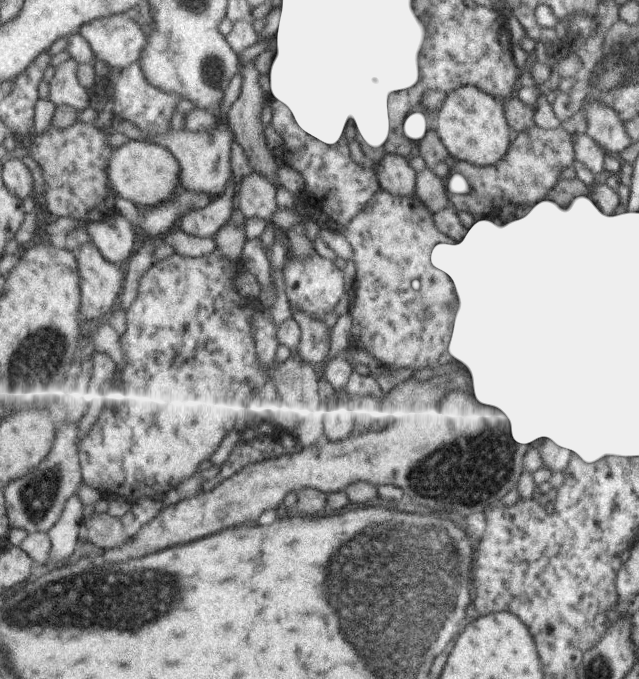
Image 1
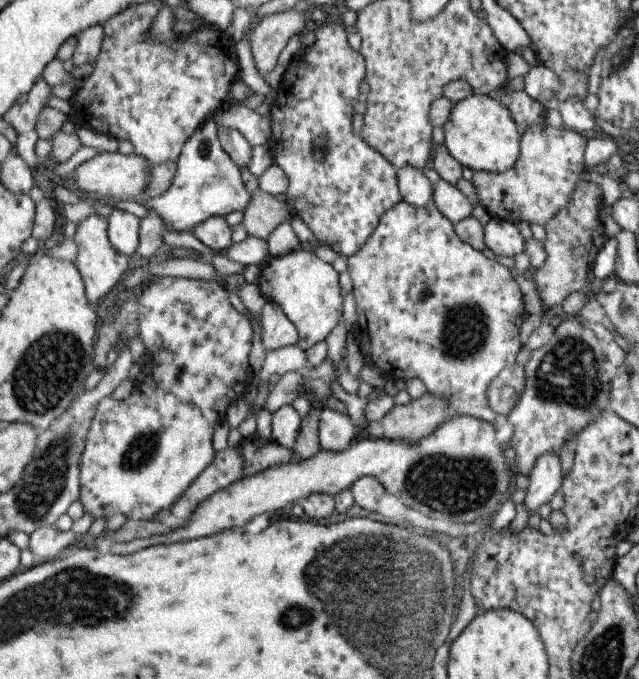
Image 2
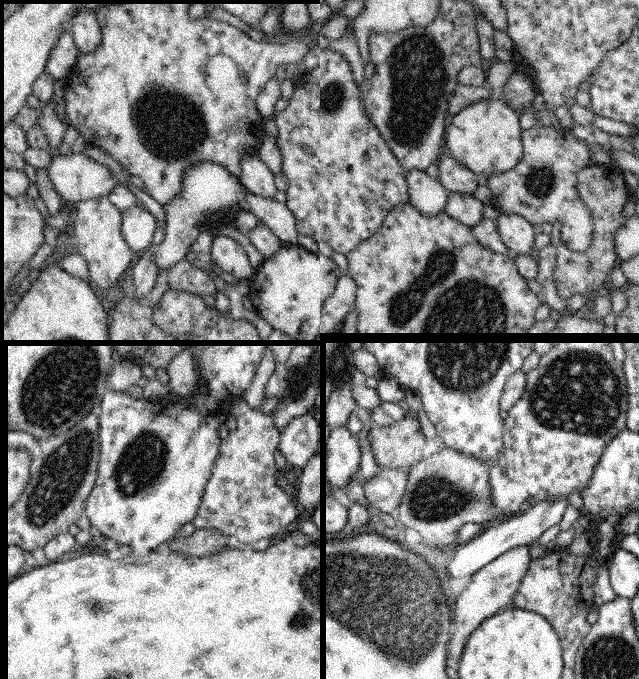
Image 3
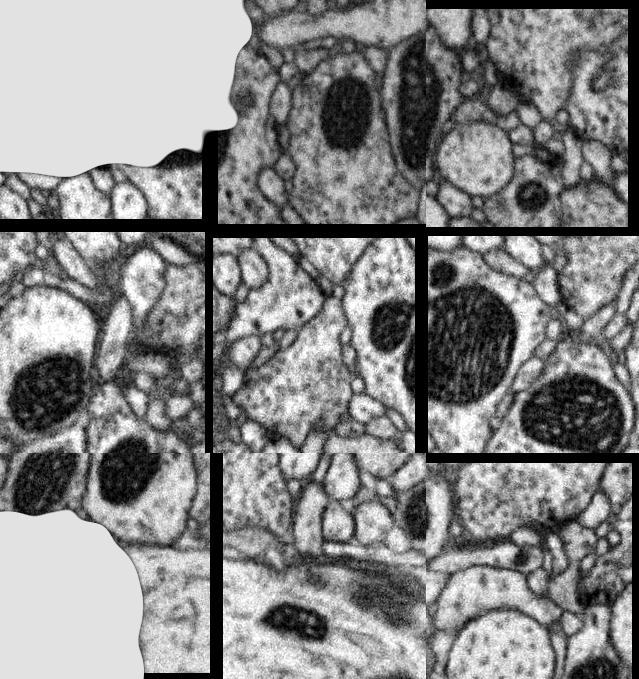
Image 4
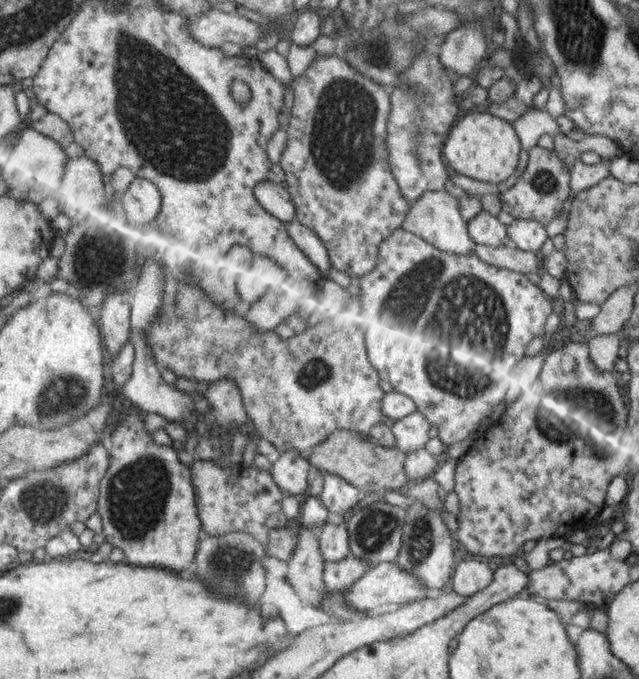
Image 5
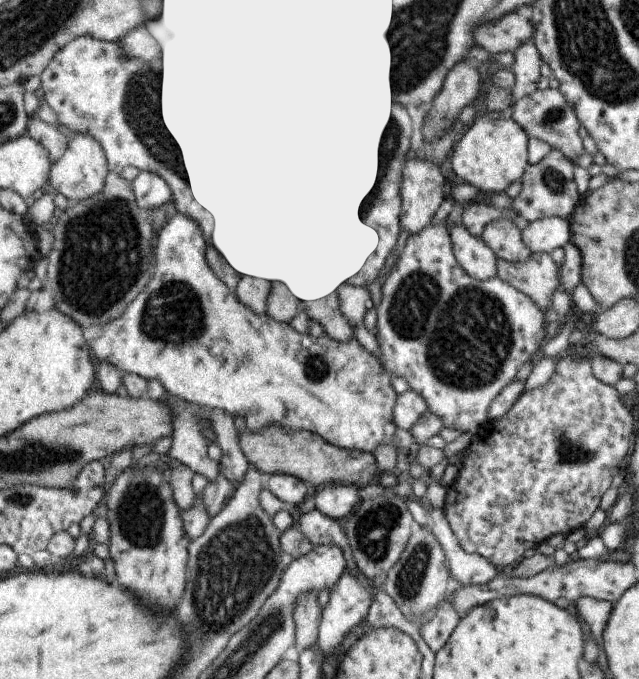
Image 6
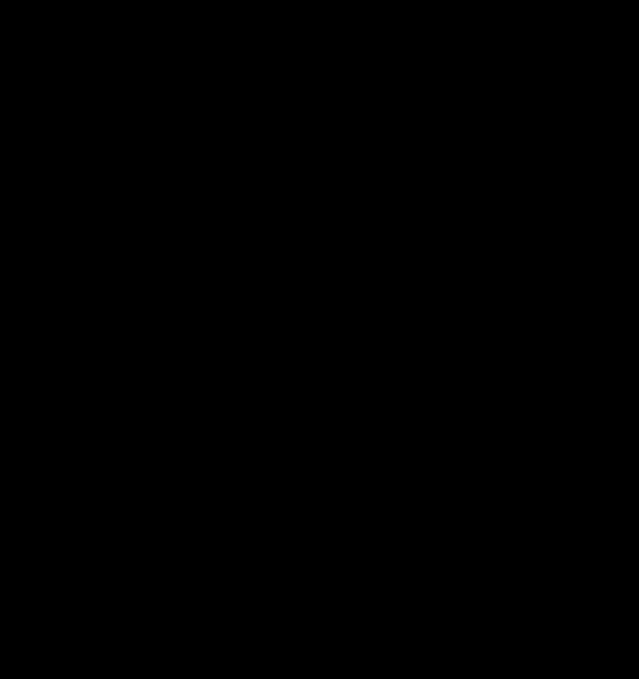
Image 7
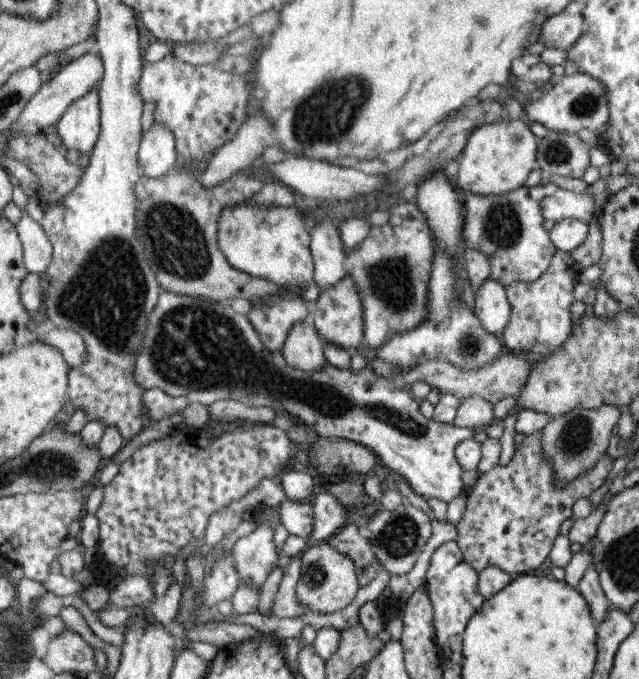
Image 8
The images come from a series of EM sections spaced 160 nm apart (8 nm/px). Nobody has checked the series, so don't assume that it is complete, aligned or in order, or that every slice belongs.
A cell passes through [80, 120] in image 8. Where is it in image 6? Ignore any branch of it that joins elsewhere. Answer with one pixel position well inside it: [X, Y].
[82, 173]

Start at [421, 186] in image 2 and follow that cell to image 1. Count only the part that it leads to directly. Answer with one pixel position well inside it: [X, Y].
[396, 178]

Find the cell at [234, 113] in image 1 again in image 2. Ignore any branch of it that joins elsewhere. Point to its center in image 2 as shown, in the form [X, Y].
[270, 36]

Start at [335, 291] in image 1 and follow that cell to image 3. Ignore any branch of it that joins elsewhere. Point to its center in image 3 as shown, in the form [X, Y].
[293, 291]

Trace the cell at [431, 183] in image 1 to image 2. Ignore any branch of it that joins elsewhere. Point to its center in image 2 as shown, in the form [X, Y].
[449, 201]

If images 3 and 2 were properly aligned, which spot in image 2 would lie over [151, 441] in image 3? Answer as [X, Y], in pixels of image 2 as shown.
[144, 435]

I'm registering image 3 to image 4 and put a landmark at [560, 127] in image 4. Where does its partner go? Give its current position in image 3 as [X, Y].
[572, 112]

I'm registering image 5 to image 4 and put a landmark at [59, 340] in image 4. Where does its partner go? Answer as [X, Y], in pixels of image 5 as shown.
[72, 336]

